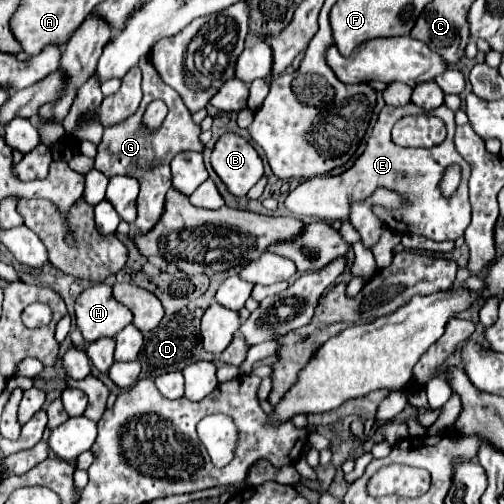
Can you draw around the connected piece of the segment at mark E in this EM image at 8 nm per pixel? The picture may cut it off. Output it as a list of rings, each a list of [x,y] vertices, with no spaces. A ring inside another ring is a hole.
[[[408,103],[404,107],[384,105],[378,115],[378,121],[372,129],[372,135],[366,143],[366,149],[356,159],[356,163],[338,177],[312,177],[312,179],[300,183],[286,197],[288,211],[292,211],[300,217],[318,217],[322,221],[342,221],[344,223],[350,219],[352,201],[366,201],[376,187],[390,187],[398,193],[414,195],[414,203],[410,203],[410,207],[406,207],[404,211],[386,211],[384,207],[372,207],[374,215],[378,219],[382,219],[382,223],[388,229],[392,229],[400,235],[416,233],[416,235],[422,235],[432,241],[448,241],[448,239],[456,241],[458,237],[462,237],[464,229],[470,223],[470,201],[468,201],[470,165],[466,163],[466,159],[462,159],[462,155],[454,147],[454,129],[456,129],[454,111],[450,111],[446,105],[440,105],[438,109],[432,111],[432,115],[444,119],[446,127],[448,127],[448,135],[446,135],[444,143],[440,143],[438,147],[430,147],[430,149],[398,147],[390,135],[396,121],[400,121],[404,115],[418,115],[420,111],[422,109],[416,107],[414,103]],[[452,163],[458,163],[462,167],[462,187],[458,187],[456,195],[446,199],[438,191],[438,179],[442,177],[442,171]]]

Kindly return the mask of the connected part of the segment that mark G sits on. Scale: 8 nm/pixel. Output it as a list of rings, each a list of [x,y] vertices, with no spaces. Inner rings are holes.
[[[144,57],[140,61],[140,69],[142,69],[142,91],[144,91],[142,103],[140,103],[140,107],[134,115],[130,115],[128,119],[104,129],[102,141],[98,145],[96,169],[102,171],[106,177],[128,175],[128,177],[136,177],[140,181],[138,217],[136,217],[134,225],[140,233],[148,233],[164,213],[166,191],[172,187],[172,181],[170,181],[170,161],[172,161],[172,157],[176,153],[182,153],[182,151],[202,151],[204,145],[198,139],[200,127],[192,121],[190,111],[186,111],[186,105],[172,91],[172,87],[162,83],[162,77],[154,71],[154,67],[150,67],[148,57]],[[154,99],[162,99],[168,105],[168,115],[166,115],[166,119],[164,119],[164,123],[158,131],[146,133],[142,129],[140,121],[142,121],[144,111],[146,111],[146,105]]]

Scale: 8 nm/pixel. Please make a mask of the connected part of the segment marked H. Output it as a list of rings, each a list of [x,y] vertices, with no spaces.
[[[98,283],[76,299],[76,325],[88,343],[100,337],[114,337],[130,321],[130,311],[112,297],[110,285]]]

